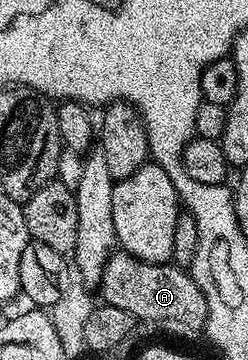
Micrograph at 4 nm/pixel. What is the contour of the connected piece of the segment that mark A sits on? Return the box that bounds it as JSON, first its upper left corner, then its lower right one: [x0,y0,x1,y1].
[98,252,208,338]

